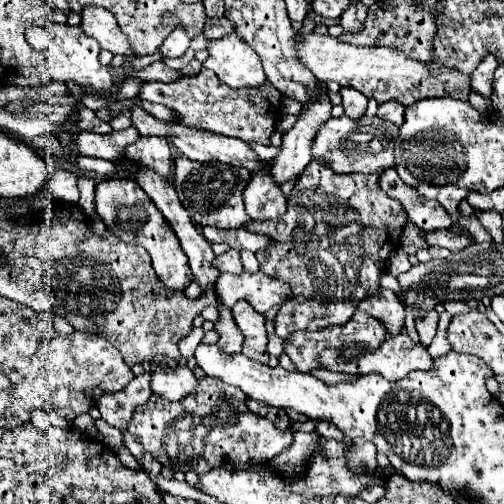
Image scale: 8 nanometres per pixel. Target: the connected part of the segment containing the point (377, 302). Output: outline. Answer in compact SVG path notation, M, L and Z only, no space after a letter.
M380 287L378 293L370 293L362 299L362 303L358 303L358 309L380 319L390 335L398 335L404 327L404 305L400 297L390 289Z

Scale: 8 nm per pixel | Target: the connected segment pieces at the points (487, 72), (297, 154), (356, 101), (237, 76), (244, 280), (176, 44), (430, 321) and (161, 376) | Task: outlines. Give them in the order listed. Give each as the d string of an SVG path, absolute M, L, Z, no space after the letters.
M486 55L482 59L482 63L478 65L478 69L470 75L470 83L472 83L472 91L482 95L482 97L490 97L492 95L492 79L494 79L494 71L496 71L498 63L494 55Z
M326 83L318 87L318 101L306 105L306 113L298 117L294 127L284 133L280 155L272 161L272 179L276 179L278 187L282 187L290 179L298 179L298 175L310 163L310 143L318 131L318 127L330 119L332 103L326 97Z
M342 87L340 95L342 95L342 105L344 105L344 115L348 115L350 119L360 119L360 115L366 113L368 99L360 91L356 91L352 87L348 87L348 89Z
M228 35L228 37L220 39L220 41L210 41L208 51L210 51L210 57L204 61L204 67L212 69L228 87L234 87L234 89L260 87L260 83L266 81L260 57L238 35Z
M242 271L240 275L222 273L216 281L216 295L224 307L234 307L236 301L246 299L258 313L290 301L292 289L286 281L266 275L264 271Z
M182 29L172 31L172 35L166 37L166 41L160 47L162 59L174 59L174 57L182 57L184 51L190 47L190 39Z
M430 311L430 313L426 313L426 317L416 321L416 329L420 333L422 345L426 345L426 347L430 345L430 341L436 335L436 327L438 327L438 313L436 311Z
M184 365L176 367L156 367L150 375L150 387L156 395L166 397L170 401L180 401L184 395L196 389L194 373Z

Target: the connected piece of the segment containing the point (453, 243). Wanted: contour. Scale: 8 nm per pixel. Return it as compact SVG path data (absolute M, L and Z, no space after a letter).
M440 229L440 231L420 231L420 235L424 237L424 241L428 245L438 245L438 247L446 247L452 253L464 249L470 241L464 235L458 235L454 229Z

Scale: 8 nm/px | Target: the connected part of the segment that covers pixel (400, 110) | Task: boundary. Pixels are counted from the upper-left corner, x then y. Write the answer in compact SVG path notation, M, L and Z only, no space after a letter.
M384 103L378 107L378 115L394 125L402 125L404 123L404 107L400 107L400 103Z

